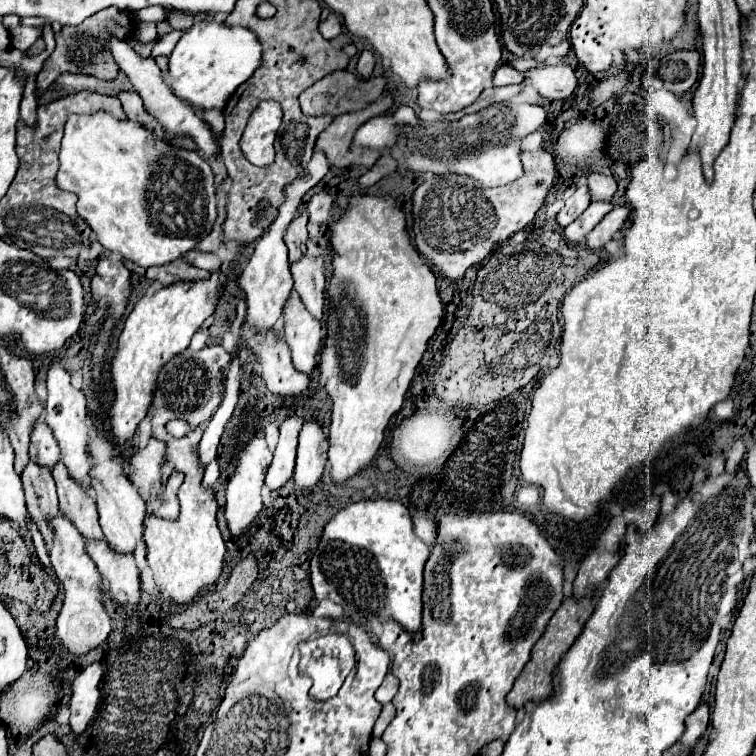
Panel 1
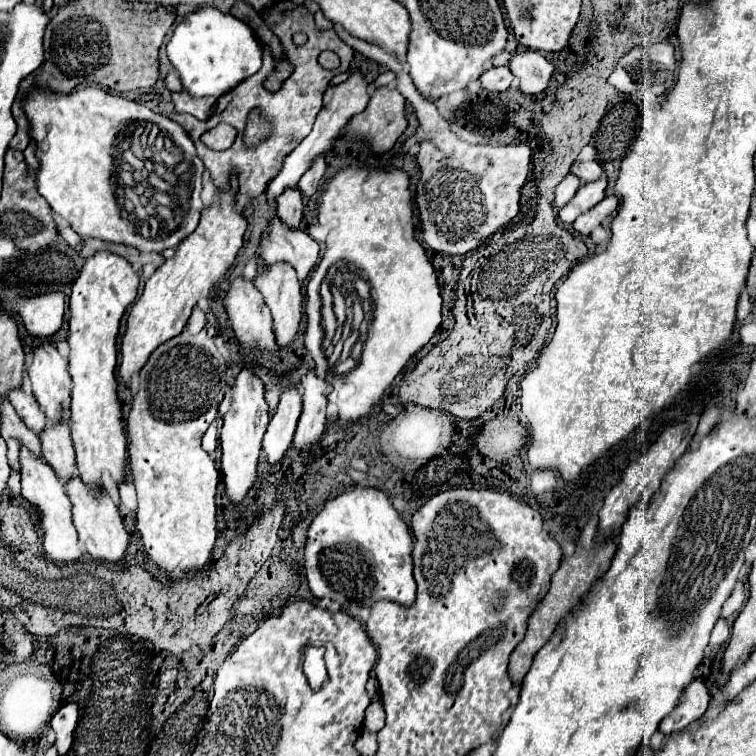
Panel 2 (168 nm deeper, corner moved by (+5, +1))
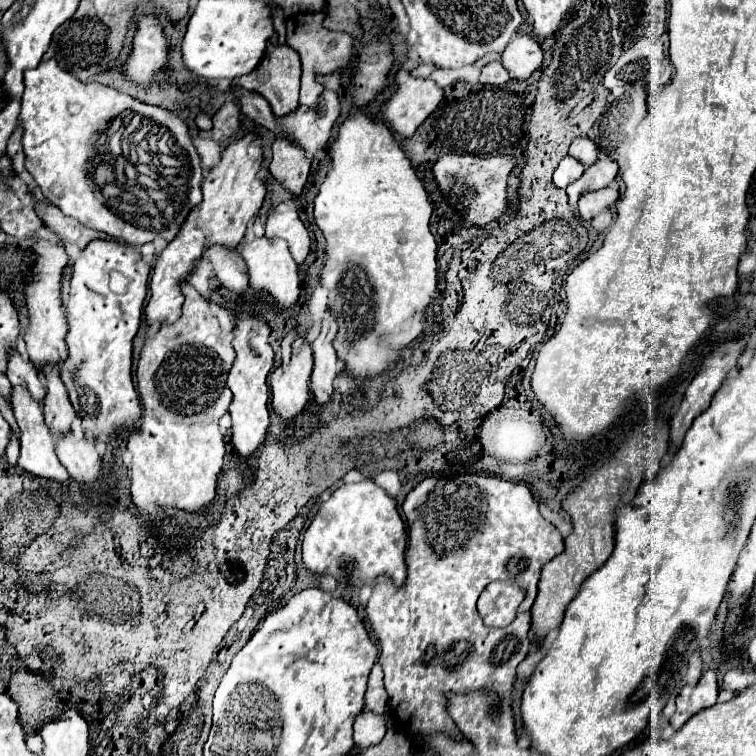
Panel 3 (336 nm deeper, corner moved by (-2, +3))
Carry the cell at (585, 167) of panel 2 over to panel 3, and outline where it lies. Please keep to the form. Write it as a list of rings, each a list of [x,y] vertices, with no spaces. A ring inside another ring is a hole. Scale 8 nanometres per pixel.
[[[578,137],[570,145],[570,155],[576,161],[580,161],[584,167],[590,167],[594,163],[594,159],[598,159],[598,147],[594,145],[594,141]]]

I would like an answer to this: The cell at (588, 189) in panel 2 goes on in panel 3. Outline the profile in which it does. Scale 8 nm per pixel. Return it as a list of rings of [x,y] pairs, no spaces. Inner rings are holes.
[[[600,157],[592,167],[588,167],[584,171],[584,175],[578,181],[574,181],[572,185],[566,187],[570,207],[576,207],[582,193],[590,193],[590,191],[608,187],[616,179],[616,173],[618,173],[618,165],[610,157]]]

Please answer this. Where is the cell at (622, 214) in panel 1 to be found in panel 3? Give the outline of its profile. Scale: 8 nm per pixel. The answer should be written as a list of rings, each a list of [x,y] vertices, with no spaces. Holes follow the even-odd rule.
[[[610,185],[602,191],[596,193],[586,193],[580,201],[578,201],[578,213],[584,221],[590,221],[592,217],[596,217],[598,213],[602,213],[604,209],[608,209],[610,205],[614,205],[618,201],[618,187]]]

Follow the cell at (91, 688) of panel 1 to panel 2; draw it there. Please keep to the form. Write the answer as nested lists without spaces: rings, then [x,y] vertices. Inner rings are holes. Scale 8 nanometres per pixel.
[[[75,703],[63,705],[51,719],[51,729],[55,731],[55,747],[59,751],[59,755],[67,755],[67,751],[71,749],[73,743],[73,731],[77,727],[77,719],[79,719],[79,709]]]

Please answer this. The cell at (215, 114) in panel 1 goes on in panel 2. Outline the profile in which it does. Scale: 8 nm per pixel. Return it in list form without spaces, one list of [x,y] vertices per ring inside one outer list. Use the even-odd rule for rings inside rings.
[[[219,123],[215,129],[211,129],[203,135],[203,143],[209,149],[227,149],[235,141],[235,135],[237,135],[235,127]]]

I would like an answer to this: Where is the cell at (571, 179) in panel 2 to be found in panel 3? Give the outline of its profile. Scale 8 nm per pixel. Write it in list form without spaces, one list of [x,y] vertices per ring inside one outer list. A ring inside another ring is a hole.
[[[568,155],[560,161],[558,169],[554,171],[554,185],[558,185],[560,189],[566,189],[566,185],[570,185],[578,177],[582,177],[582,173],[584,173],[584,167]]]

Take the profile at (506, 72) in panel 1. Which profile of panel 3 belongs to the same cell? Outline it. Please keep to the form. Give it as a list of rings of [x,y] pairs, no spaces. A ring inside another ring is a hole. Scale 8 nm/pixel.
[[[494,61],[494,63],[488,63],[484,69],[482,69],[482,75],[480,75],[480,83],[482,85],[504,85],[510,81],[510,73],[504,69],[504,65],[500,61]]]

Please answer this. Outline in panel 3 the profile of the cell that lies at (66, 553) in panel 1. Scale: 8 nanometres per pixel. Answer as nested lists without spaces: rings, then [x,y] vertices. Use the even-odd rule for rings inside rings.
[[[14,387],[12,389],[12,409],[14,409],[14,417],[20,425],[20,431],[22,431],[22,437],[20,437],[20,459],[18,459],[18,465],[34,475],[34,477],[42,477],[42,479],[50,479],[50,481],[56,481],[60,485],[70,485],[70,475],[66,473],[66,469],[62,467],[62,463],[58,461],[56,457],[56,439],[52,437],[52,433],[48,431],[46,423],[44,423],[44,417],[42,417],[42,409],[40,405],[30,397],[30,393],[24,389],[24,387]]]

